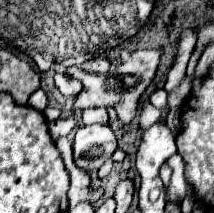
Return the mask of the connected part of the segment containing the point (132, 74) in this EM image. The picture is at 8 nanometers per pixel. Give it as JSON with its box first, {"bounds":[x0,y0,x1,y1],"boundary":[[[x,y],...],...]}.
{"bounds":[68,49,160,123],"boundary":[[[150,49],[150,51],[134,51],[128,61],[112,67],[108,73],[90,73],[80,69],[78,65],[70,67],[68,73],[74,75],[76,79],[82,81],[82,93],[76,95],[74,99],[74,109],[88,109],[88,107],[114,107],[118,113],[118,119],[124,123],[130,123],[132,117],[136,115],[136,107],[140,103],[140,97],[144,91],[152,85],[152,79],[156,75],[160,63],[160,49]]]}

